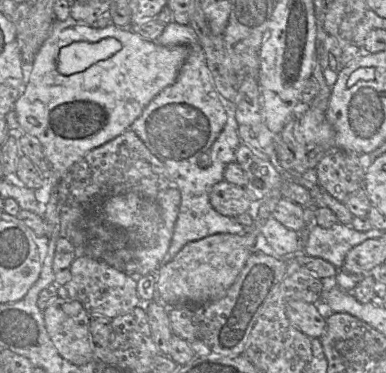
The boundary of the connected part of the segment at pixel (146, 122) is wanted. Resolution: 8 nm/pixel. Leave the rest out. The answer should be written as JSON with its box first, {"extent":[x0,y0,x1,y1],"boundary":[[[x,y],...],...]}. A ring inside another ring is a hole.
{"extent":[129,22,243,265],"boundary":[[[173,22],[165,26],[155,42],[162,46],[185,45],[189,48],[189,55],[175,82],[154,97],[129,128],[151,154],[163,163],[170,185],[175,186],[181,195],[170,246],[161,261],[161,265],[165,265],[189,242],[214,234],[243,232],[242,225],[233,218],[218,213],[209,201],[212,187],[224,180],[225,167],[235,161],[235,152],[241,139],[235,117],[236,105],[223,101],[216,91],[196,32],[189,25]],[[208,150],[211,164],[207,168],[200,168],[198,157]]]}

